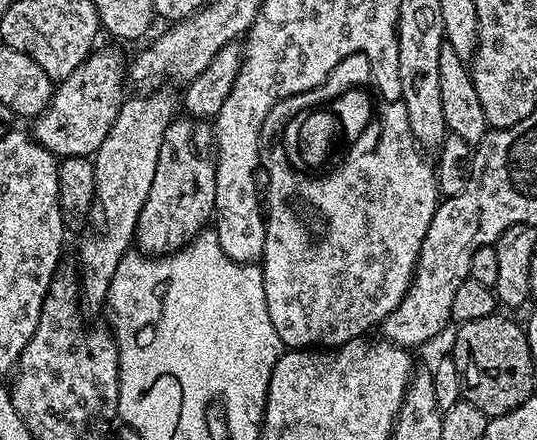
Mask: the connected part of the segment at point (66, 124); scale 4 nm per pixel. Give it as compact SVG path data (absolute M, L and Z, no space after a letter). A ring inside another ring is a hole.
M106 46L103 50L95 49L82 61L80 68L76 68L76 72L72 72L72 76L61 79L55 85L50 106L43 114L33 119L33 138L59 159L94 156L104 143L104 138L108 136L108 132L120 112L124 95L127 93L127 91L125 92L126 86L128 87L128 58L125 58L114 46Z

